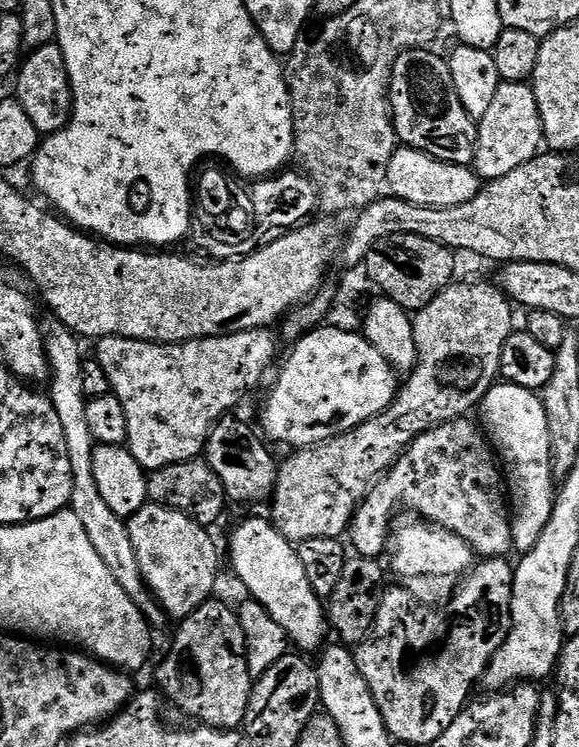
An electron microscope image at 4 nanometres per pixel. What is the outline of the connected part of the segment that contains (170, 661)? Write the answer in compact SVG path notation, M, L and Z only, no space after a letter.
M213 598L198 606L198 610L191 612L185 620L179 621L177 628L180 629L172 640L172 649L156 672L157 682L164 684L165 690L172 695L173 702L201 725L221 730L239 729L244 723L254 677L248 669L248 659L244 657L244 635L237 609L223 604L219 598Z

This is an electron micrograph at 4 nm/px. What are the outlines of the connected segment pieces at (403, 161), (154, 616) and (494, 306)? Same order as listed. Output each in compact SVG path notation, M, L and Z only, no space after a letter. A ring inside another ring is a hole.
M397 147L388 163L387 191L397 200L405 200L414 206L431 208L449 208L462 206L480 193L482 181L467 164L442 162L433 156L427 156L417 148Z
M53 323L53 328L46 340L48 350L48 366L50 369L50 399L54 410L58 410L58 419L62 422L62 434L66 442L66 454L70 454L70 470L72 471L72 502L70 511L78 514L78 522L86 529L90 537L90 543L94 550L98 550L98 558L106 562L106 570L114 574L118 586L130 594L130 598L136 601L140 611L144 613L149 625L157 626L166 620L165 613L159 604L150 595L138 566L138 558L134 554L134 546L130 546L130 534L128 525L106 502L102 499L102 493L98 491L98 485L94 483L94 450L96 440L90 434L90 425L86 422L86 406L82 390L82 372L85 357L80 356L80 344L75 332L64 327L63 324Z
M454 282L443 289L435 296L434 299L426 305L426 307L419 310L413 315L412 330L414 332L414 346L416 347L416 364L413 365L410 375L407 377L408 385L399 389L398 395L393 400L392 405L384 412L379 412L374 418L370 418L366 422L362 422L354 430L343 432L341 436L330 438L321 444L314 444L311 448L302 448L293 451L292 456L288 456L283 461L279 461L276 469L276 486L272 489L270 497L270 505L272 504L272 516L270 515L270 522L281 532L287 540L299 542L302 540L309 540L310 538L330 538L335 540L343 537L347 533L351 522L352 515L356 512L356 507L364 500L368 494L369 488L372 487L374 481L381 474L388 471L389 468L395 464L396 459L405 452L409 446L414 442L414 438L418 438L426 430L436 428L440 424L445 424L451 420L459 420L469 415L468 411L475 409L477 405L483 401L484 395L491 390L492 385L497 383L500 375L500 359L502 358L502 346L506 346L506 338L510 338L514 331L512 325L512 311L513 307L511 301L508 300L503 291L495 285L488 284L459 284Z

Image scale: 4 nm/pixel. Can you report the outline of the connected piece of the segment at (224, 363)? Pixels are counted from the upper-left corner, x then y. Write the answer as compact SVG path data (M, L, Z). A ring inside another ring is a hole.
M247 328L244 332L233 332L223 336L211 336L205 340L191 340L185 344L151 344L141 340L131 340L121 336L101 336L94 353L94 359L101 364L102 370L105 371L106 378L109 380L111 395L118 398L122 404L122 410L126 412L126 430L128 431L127 450L134 454L134 458L148 472L158 470L162 466L170 466L178 462L197 459L204 451L204 445L208 442L208 435L211 434L212 428L218 420L224 419L233 411L232 407L259 382L264 376L264 371L272 364L272 359L276 356L276 340L271 336L268 328Z

